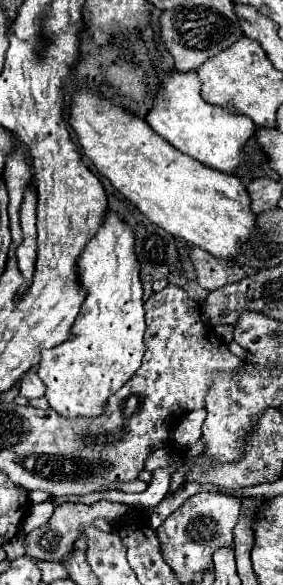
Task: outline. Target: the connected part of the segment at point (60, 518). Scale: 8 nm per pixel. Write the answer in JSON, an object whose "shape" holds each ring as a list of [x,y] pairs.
{"shape":[[[98,500],[94,504],[82,504],[82,502],[64,502],[60,506],[54,508],[54,514],[50,516],[50,520],[38,528],[34,528],[28,536],[26,536],[26,554],[34,560],[52,560],[52,562],[60,562],[66,554],[72,552],[74,542],[82,536],[82,530],[86,526],[92,526],[96,518],[106,518],[106,520],[118,520],[126,514],[126,506],[118,504],[118,502],[110,502],[110,500]]]}

